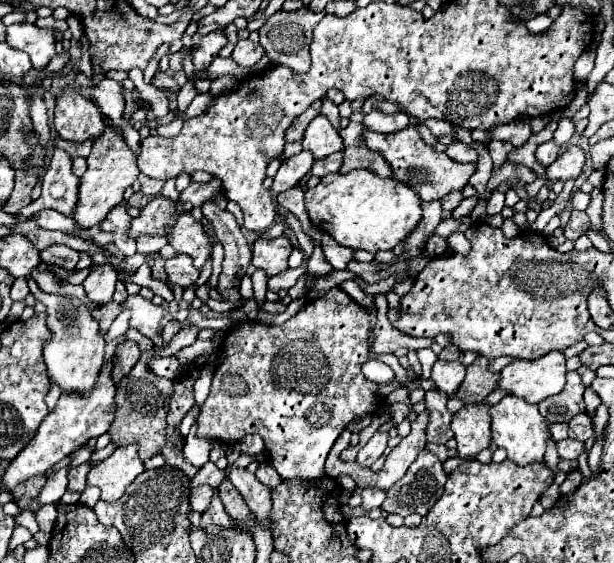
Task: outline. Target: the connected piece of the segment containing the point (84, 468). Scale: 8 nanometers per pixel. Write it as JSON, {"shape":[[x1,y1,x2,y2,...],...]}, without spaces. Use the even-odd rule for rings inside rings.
{"shape":[[87,462,87,464,81,464,81,466,77,466,77,468,73,468,73,470,69,470,69,484,67,484,67,490,71,490,71,492,83,492,85,490,85,476,87,476,87,472,91,470,91,464]]}

